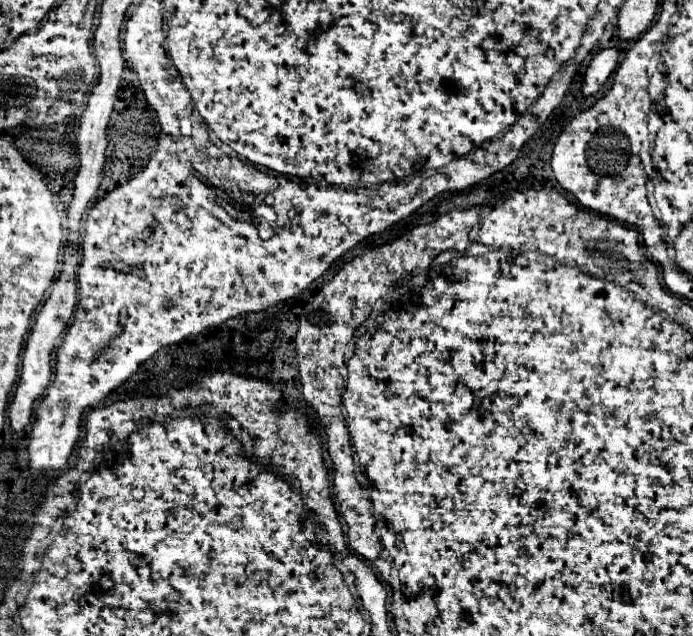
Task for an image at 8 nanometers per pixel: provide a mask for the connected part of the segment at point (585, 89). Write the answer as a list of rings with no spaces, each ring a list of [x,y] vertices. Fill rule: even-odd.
[[[610,47],[604,49],[600,53],[594,55],[594,59],[590,61],[586,75],[584,75],[584,83],[582,83],[582,95],[584,97],[592,97],[600,91],[600,87],[608,81],[608,77],[612,75],[612,71],[616,69],[618,63],[618,49]]]

